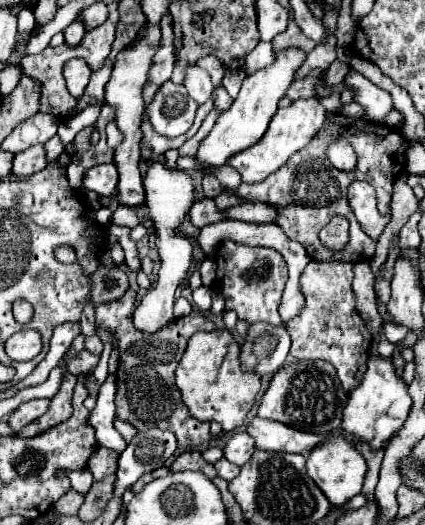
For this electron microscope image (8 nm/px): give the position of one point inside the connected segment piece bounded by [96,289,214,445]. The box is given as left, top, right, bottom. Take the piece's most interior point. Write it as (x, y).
(146, 396)

